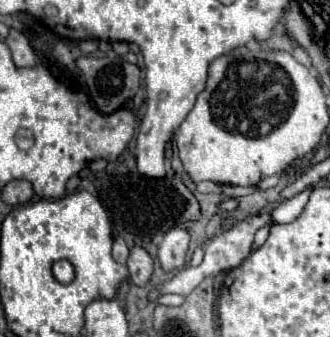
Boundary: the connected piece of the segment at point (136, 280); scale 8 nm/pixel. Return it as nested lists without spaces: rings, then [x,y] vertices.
[[[134,247],[130,251],[126,267],[128,267],[130,281],[134,285],[138,285],[138,287],[146,285],[150,281],[150,277],[152,277],[152,257],[142,247]]]

